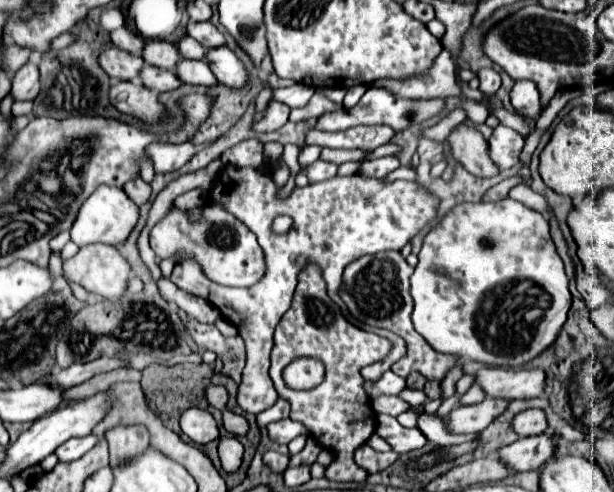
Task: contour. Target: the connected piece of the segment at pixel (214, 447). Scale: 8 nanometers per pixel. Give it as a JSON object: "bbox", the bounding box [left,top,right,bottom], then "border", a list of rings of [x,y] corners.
{"bbox":[198,438,220,468],"border":[[[220,438],[214,440],[214,442],[210,442],[210,444],[206,444],[206,446],[198,446],[198,448],[212,460],[212,464],[214,464],[216,468],[220,468],[220,460],[218,460],[218,442],[220,442]]]}

